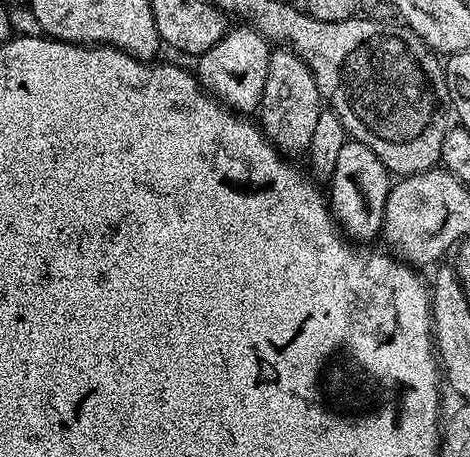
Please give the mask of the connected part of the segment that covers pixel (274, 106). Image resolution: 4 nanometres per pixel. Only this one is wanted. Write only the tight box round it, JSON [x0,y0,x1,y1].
[257,49,324,156]

